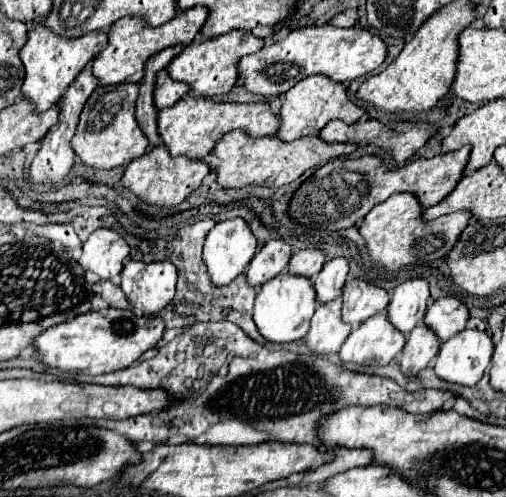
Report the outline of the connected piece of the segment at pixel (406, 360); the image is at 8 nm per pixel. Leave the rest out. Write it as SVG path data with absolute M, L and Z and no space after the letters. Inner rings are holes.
M426 324L416 326L408 334L408 342L406 342L406 346L402 350L402 356L400 356L402 374L408 376L408 378L414 378L420 370L424 370L432 364L438 350L440 350L440 342L426 328Z

